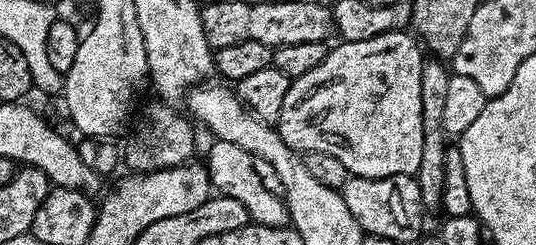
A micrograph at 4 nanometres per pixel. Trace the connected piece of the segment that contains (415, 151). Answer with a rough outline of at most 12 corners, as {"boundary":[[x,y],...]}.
{"boundary":[[340,41],[278,131],[356,178],[421,164],[420,43]]}

